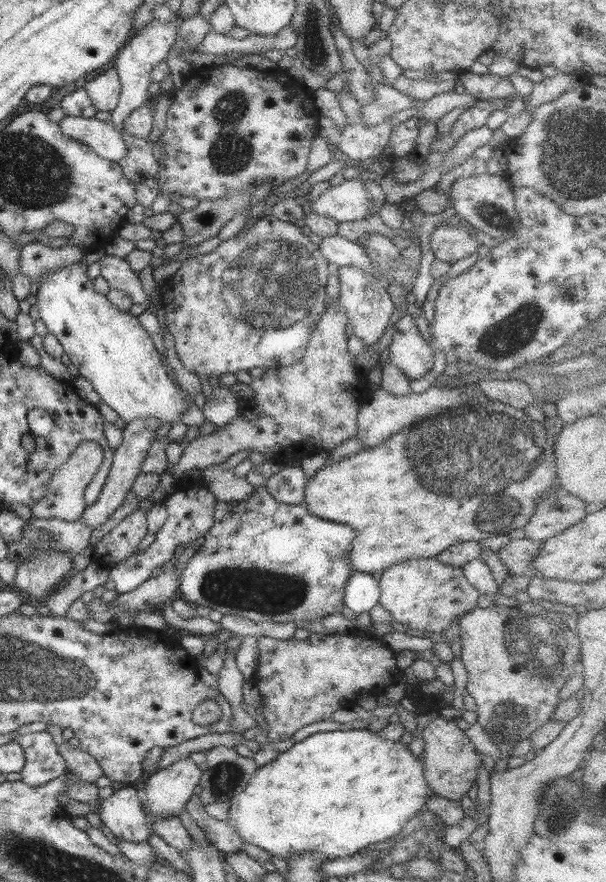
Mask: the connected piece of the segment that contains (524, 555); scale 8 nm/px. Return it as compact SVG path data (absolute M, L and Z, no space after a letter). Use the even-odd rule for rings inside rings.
M518 538L510 539L508 544L499 550L499 558L506 566L509 574L515 576L534 576L533 566L531 566L533 558L541 547L540 541Z

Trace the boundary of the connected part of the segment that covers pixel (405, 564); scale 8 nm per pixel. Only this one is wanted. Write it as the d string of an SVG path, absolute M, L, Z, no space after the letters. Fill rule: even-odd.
M416 557L400 561L389 566L383 571L379 581L381 590L379 603L384 609L389 610L393 615L394 621L428 632L443 632L450 627L452 622L463 617L466 613L478 607L478 596L480 595L469 580L464 576L463 567L451 564L444 564L436 557Z

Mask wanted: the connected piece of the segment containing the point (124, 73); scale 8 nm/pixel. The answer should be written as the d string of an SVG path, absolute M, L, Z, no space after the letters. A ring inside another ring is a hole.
M179 12L176 13L177 19L175 21L152 20L145 24L144 28L141 28L134 36L130 37L117 54L117 63L113 67L118 73L122 90L118 106L111 111L112 119L109 122L120 132L128 146L132 146L132 142L144 142L144 140L135 140L134 136L130 136L123 131L123 120L126 120L134 109L141 107L149 100L148 86L151 83L152 69L157 64L165 61L171 46L177 39L177 31L183 29L182 23L185 21L182 20Z

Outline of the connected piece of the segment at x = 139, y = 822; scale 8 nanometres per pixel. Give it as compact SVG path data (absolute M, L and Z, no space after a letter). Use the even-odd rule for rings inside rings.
M132 785L114 792L106 800L101 800L98 814L117 839L146 842L152 830L147 824L147 814L142 804L139 786Z

